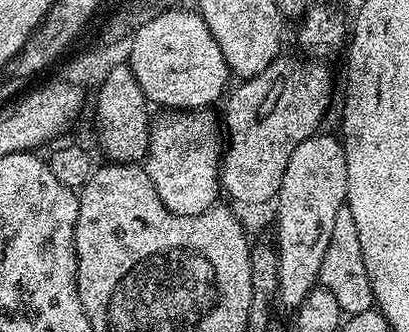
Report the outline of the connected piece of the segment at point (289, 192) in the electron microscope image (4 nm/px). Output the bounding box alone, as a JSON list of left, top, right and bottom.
[275,133,347,309]

